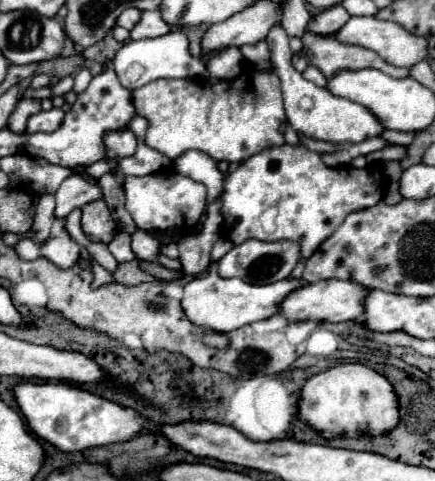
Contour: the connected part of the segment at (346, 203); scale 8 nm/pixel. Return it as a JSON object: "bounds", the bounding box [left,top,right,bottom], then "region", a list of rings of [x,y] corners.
{"bounds":[221,147,385,259],"region":[[[269,147],[249,159],[245,159],[235,171],[231,171],[225,179],[223,193],[221,193],[221,215],[229,237],[235,237],[235,245],[247,239],[261,239],[261,241],[295,241],[301,245],[301,259],[313,255],[313,251],[343,223],[343,219],[367,207],[373,207],[383,199],[385,191],[385,175],[377,167],[365,169],[331,169],[327,167],[319,153],[309,151],[307,147]]]}

